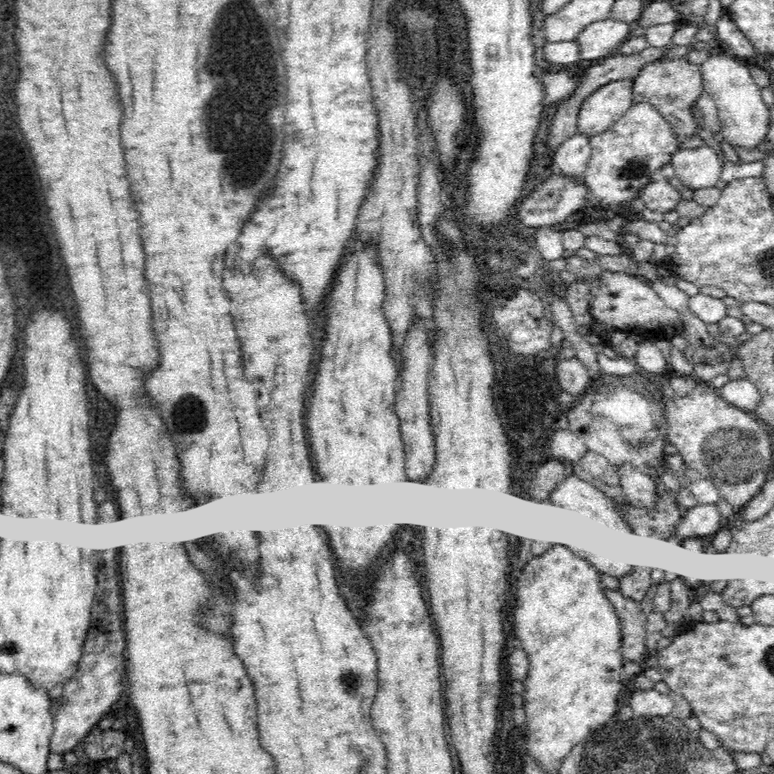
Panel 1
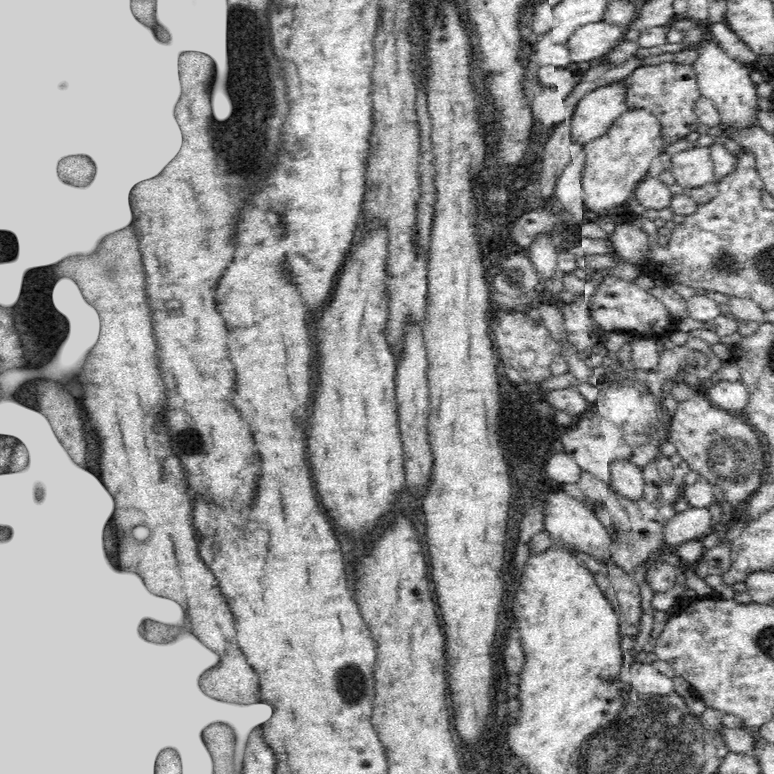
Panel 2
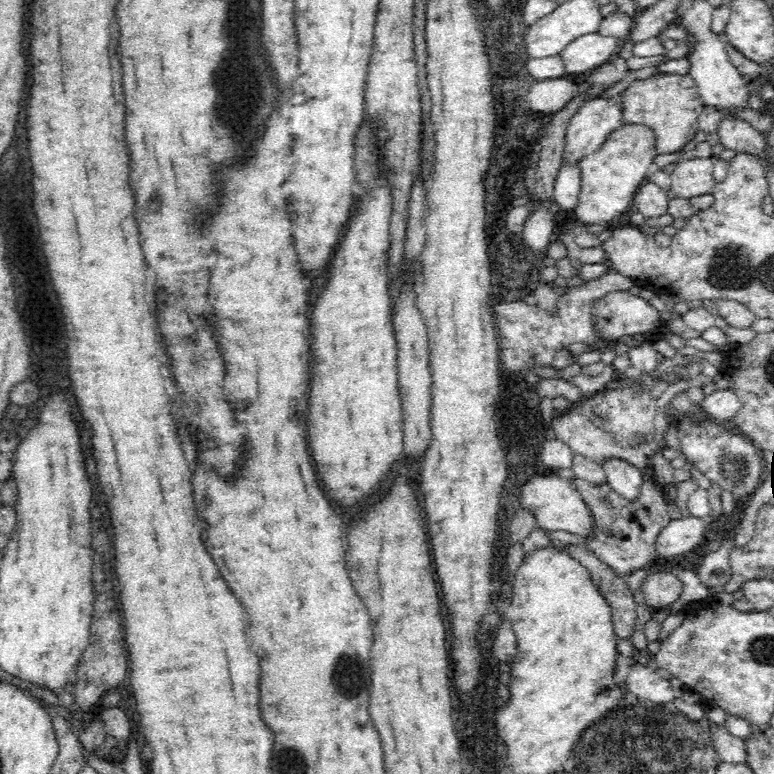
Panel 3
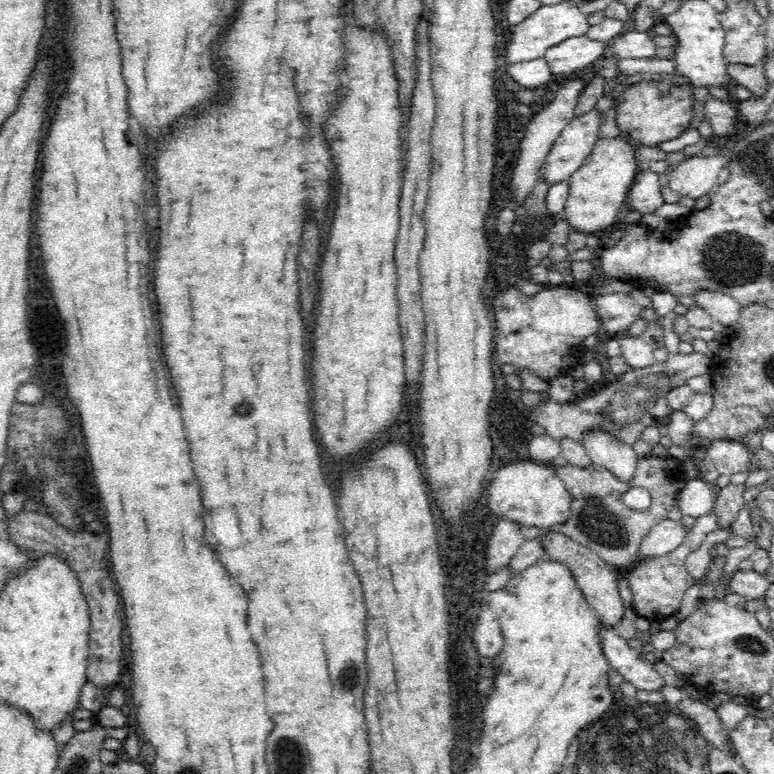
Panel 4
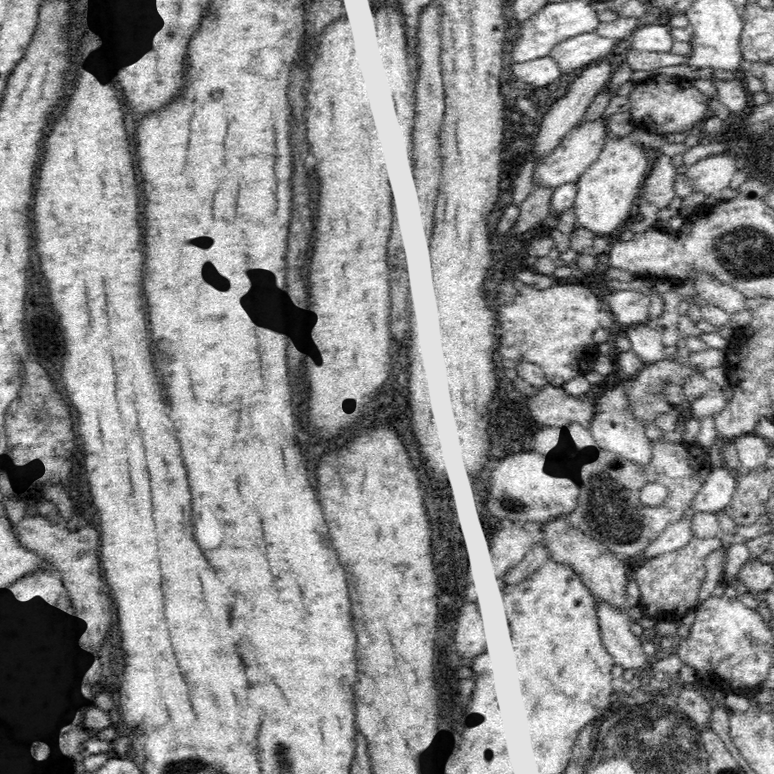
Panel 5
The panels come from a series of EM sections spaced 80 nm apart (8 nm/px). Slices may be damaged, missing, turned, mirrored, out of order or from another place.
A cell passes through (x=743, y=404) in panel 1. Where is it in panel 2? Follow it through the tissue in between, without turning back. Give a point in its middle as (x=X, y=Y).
(x=731, y=396)

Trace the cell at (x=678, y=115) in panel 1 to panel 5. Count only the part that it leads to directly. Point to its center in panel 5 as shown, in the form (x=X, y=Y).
(x=664, y=105)

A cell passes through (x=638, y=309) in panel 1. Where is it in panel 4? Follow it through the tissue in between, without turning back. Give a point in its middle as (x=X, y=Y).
(x=616, y=312)

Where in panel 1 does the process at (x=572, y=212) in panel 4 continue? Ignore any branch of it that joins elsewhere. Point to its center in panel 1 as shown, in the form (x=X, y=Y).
(x=624, y=159)

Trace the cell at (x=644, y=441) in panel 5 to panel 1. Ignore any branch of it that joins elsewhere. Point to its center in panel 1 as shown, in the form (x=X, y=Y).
(x=639, y=489)

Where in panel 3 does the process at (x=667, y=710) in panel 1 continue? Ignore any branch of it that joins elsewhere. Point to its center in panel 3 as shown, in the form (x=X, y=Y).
(x=645, y=682)

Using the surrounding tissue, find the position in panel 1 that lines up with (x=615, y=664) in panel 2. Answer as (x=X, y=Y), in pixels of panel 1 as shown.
(x=613, y=665)

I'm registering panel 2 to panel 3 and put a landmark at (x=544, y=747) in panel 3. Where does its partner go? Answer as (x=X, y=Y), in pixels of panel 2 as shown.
(x=545, y=757)

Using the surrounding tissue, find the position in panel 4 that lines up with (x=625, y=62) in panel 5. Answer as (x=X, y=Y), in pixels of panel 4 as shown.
(x=606, y=66)

